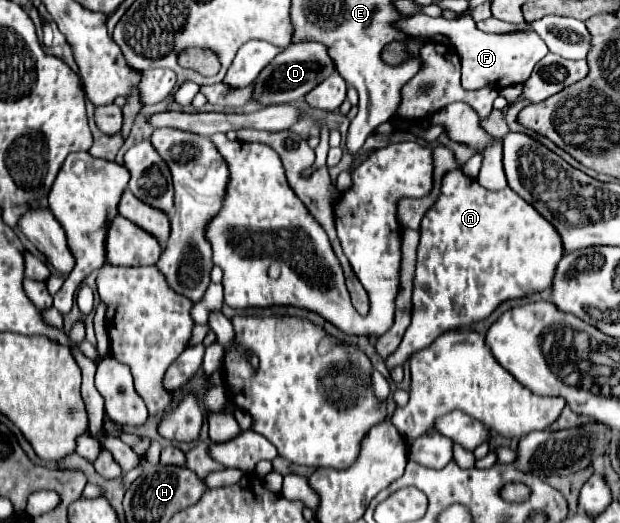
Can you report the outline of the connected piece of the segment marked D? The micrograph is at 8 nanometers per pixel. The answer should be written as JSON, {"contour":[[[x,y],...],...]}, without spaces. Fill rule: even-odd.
{"contour":[[[307,42],[307,44],[291,44],[285,48],[281,54],[277,54],[257,76],[253,82],[253,94],[251,100],[259,102],[261,106],[271,106],[271,104],[287,104],[303,98],[315,84],[323,82],[327,76],[335,72],[335,66],[331,64],[331,58],[327,56],[327,48],[323,48],[317,42]]]}

